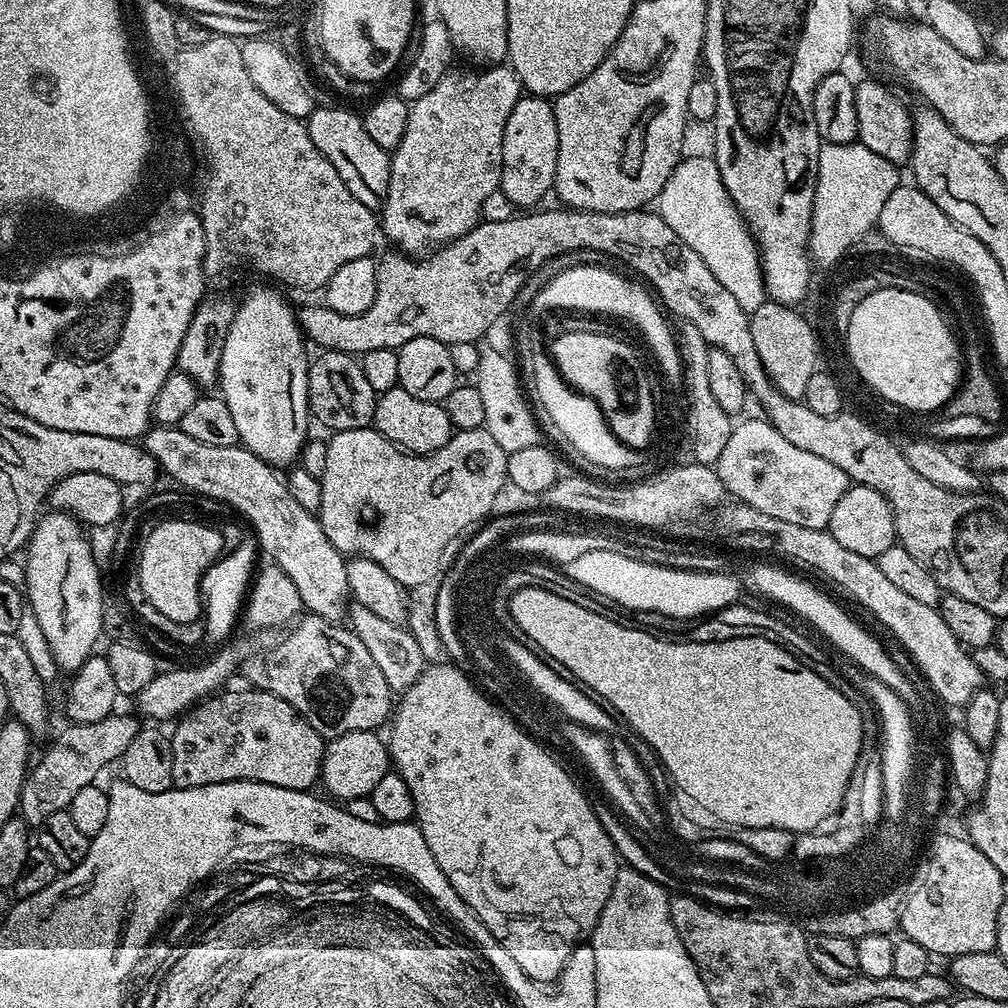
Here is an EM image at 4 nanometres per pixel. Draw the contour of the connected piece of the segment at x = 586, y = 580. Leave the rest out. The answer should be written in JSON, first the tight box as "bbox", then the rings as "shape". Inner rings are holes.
{"bbox":[566,549,741,622],"shape":[[[611,549],[587,551],[566,565],[566,574],[574,582],[582,582],[582,586],[590,586],[590,590],[606,594],[606,598],[618,602],[630,612],[650,610],[685,622],[707,617],[707,612],[715,614],[741,599],[741,577],[731,576],[728,570],[691,572],[656,565],[647,559],[635,560],[634,556],[618,554]]]}

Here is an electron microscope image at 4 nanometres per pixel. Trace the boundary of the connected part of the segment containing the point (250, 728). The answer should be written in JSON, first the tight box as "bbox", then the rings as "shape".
{"bbox":[170,690,326,792],"shape":[[[229,690],[221,691],[219,694],[213,694],[197,703],[191,710],[183,713],[175,721],[176,729],[171,729],[170,739],[172,742],[172,749],[174,750],[174,785],[177,789],[182,788],[205,788],[211,784],[221,784],[222,782],[234,782],[235,780],[249,780],[250,782],[262,782],[270,786],[282,786],[286,790],[298,790],[299,792],[309,791],[313,786],[312,783],[317,783],[320,780],[320,771],[322,770],[322,762],[324,761],[324,749],[326,747],[325,737],[318,734],[318,730],[314,730],[314,726],[310,726],[310,722],[306,722],[306,718],[302,718],[302,714],[298,714],[298,710],[294,710],[294,706],[290,706],[290,702],[282,702],[282,698],[278,698],[269,692],[261,692],[259,690],[247,690],[248,692],[228,692]]]}

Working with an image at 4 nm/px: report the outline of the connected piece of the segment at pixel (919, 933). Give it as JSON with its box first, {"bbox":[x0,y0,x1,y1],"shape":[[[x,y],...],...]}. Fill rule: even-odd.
{"bbox":[899,834,1006,958],"shape":[[[950,834],[950,846],[946,846],[946,854],[927,853],[928,865],[920,876],[920,881],[915,881],[914,887],[908,892],[904,907],[900,911],[899,931],[918,946],[922,946],[933,957],[946,956],[953,958],[958,955],[975,954],[983,951],[993,951],[996,946],[996,927],[998,926],[998,910],[1006,898],[1004,892],[1005,877],[1000,871],[972,845],[972,841],[960,834]]]}

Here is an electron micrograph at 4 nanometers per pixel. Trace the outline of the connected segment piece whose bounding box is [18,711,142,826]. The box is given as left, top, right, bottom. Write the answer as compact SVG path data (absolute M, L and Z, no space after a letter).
M122 712L93 724L71 723L63 735L51 738L50 746L41 754L40 761L37 764L35 761L25 775L20 791L18 812L25 824L40 826L46 818L50 818L50 814L67 810L70 802L74 802L74 797L82 789L97 783L96 775L111 760L119 761L123 757L126 746L130 746L130 742L134 742L134 738L140 733L142 720L139 715L131 716L128 712Z

